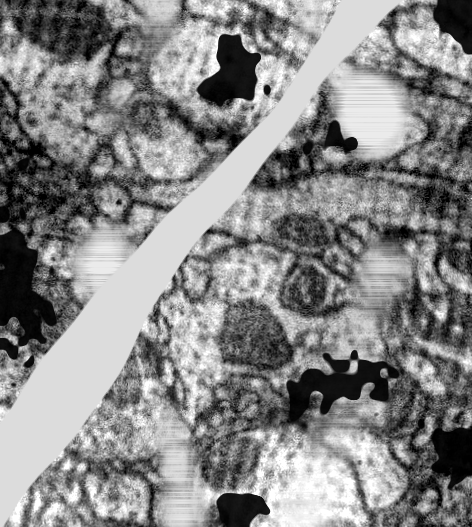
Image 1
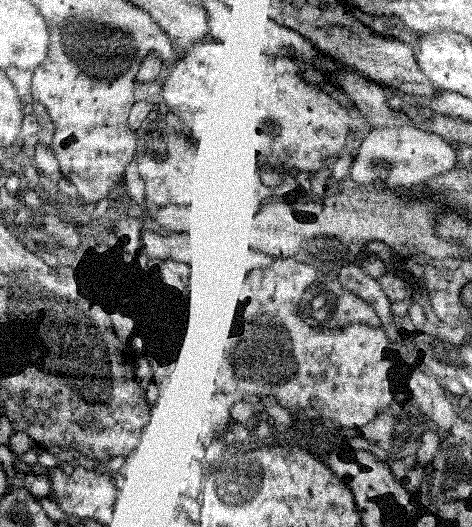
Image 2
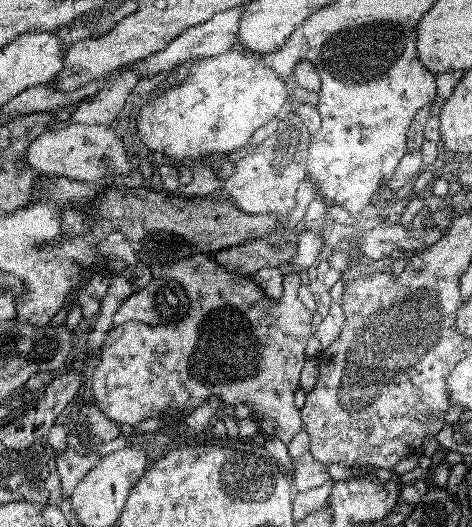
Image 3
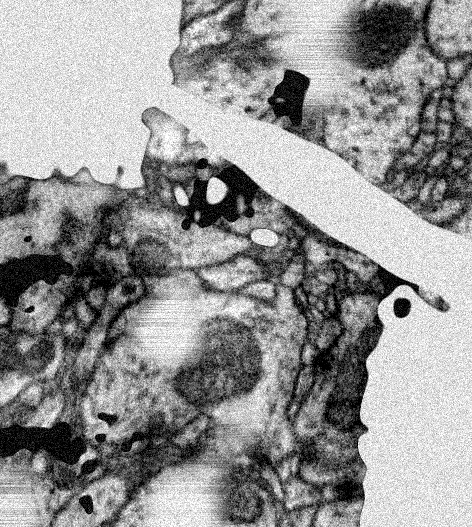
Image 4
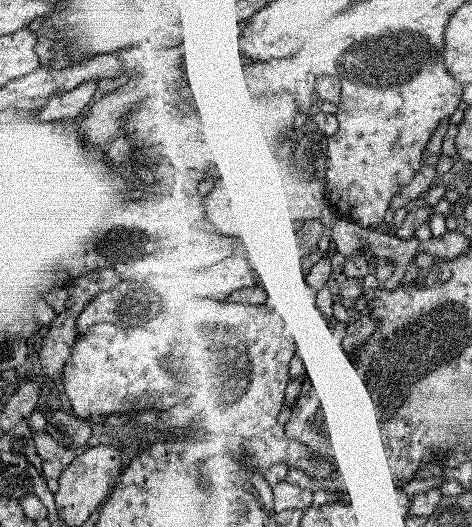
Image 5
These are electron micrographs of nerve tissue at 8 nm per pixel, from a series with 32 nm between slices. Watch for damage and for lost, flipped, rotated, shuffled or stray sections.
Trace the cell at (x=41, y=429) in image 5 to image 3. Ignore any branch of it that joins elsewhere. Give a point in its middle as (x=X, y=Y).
(x=56, y=439)

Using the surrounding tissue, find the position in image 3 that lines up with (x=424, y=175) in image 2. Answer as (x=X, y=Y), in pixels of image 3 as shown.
(x=62, y=171)

